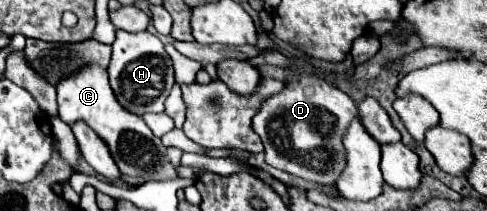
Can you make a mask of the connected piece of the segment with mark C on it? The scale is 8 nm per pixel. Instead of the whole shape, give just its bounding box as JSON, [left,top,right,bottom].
[56,64,176,180]

